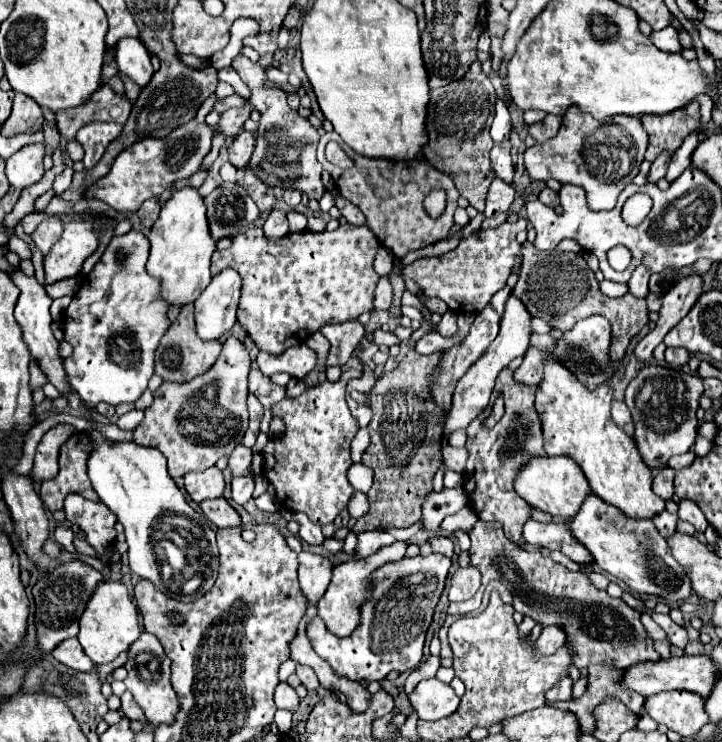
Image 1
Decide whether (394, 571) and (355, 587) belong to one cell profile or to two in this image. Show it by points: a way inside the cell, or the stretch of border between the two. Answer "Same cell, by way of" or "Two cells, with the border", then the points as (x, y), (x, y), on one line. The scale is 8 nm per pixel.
Two cells, with the border (357, 627), (360, 622), (360, 605), (363, 605), (366, 595), (368, 595), (370, 575), (377, 568), (380, 568), (380, 565), (402, 560), (405, 557)

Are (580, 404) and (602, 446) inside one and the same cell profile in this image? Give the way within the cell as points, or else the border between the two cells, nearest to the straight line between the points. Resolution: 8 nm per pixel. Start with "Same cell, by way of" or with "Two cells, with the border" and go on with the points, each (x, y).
Same cell, by way of (590, 426)

